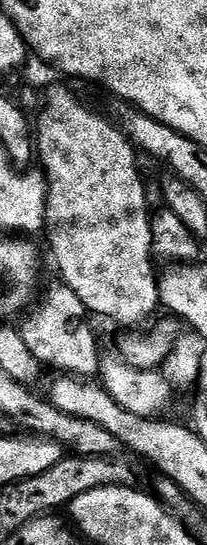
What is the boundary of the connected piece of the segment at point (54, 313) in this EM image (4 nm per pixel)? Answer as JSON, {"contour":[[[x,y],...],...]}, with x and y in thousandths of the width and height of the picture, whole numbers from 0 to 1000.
{"contour":[[[304,521],[242,527],[232,541],[198,550],[193,563],[164,569],[130,578],[140,583],[116,593],[92,593],[87,604],[106,624],[126,624],[126,639],[164,646],[198,673],[256,672],[290,679],[271,683],[304,683],[329,690],[444,690],[459,679],[469,684],[488,677],[483,635],[464,629],[464,613],[444,607],[440,594],[425,593],[425,567],[338,527]]]}

